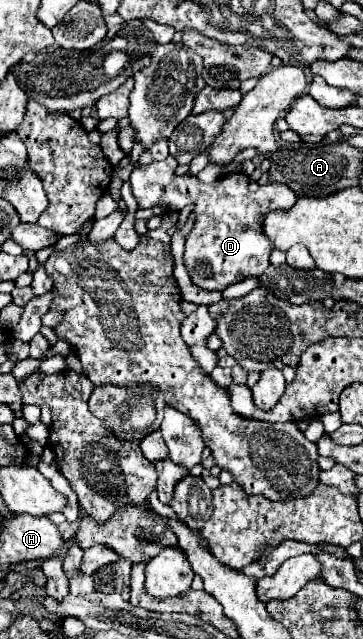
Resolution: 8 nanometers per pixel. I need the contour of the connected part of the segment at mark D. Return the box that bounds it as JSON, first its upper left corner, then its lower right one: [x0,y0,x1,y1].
[131,156,295,290]

